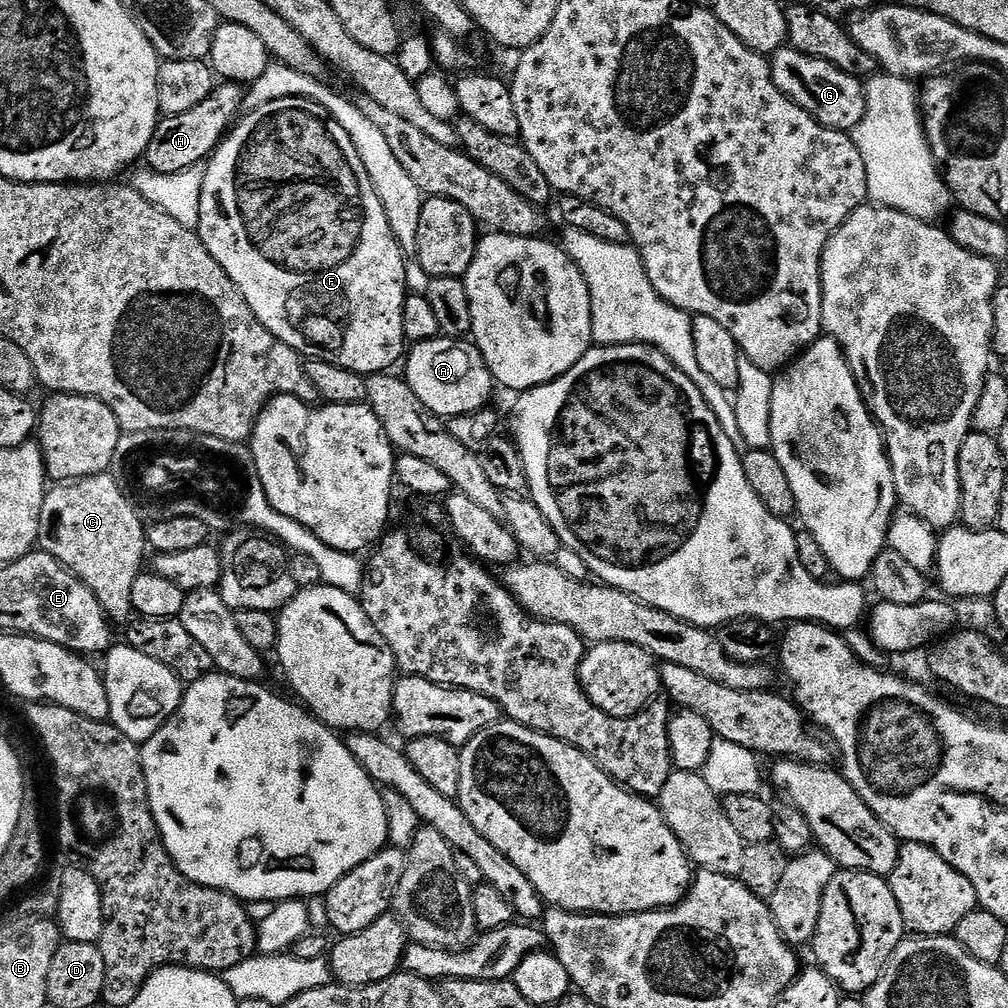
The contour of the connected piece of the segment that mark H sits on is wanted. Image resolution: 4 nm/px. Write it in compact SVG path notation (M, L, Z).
M224 82L213 87L206 102L198 102L198 106L194 106L194 110L186 110L186 114L164 116L157 124L148 143L147 167L154 172L174 174L187 168L203 165L220 147L221 140L237 123L238 117L241 115L240 107L244 104L244 96L246 100L246 92L241 85Z

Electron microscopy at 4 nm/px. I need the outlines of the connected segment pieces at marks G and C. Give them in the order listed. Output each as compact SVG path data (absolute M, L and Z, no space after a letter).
M791 46L771 53L770 63L774 86L778 86L786 98L802 106L802 110L806 110L806 114L810 114L822 126L851 133L862 122L866 114L866 94L865 85L857 77L846 74L822 58L802 54Z
M113 476L53 483L44 493L38 548L90 586L109 620L119 622L133 615L130 590L145 567L146 524L140 521L141 513L128 499L121 481Z

